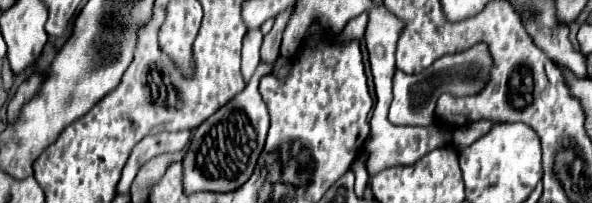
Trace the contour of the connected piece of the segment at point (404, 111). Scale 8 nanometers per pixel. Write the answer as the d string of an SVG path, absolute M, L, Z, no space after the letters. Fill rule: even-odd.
M476 44L468 48L466 52L446 54L438 58L430 70L424 70L420 74L406 74L402 70L396 70L393 77L393 100L390 106L388 120L396 126L430 126L434 122L434 106L440 94L448 92L454 96L476 96L486 88L486 82L490 78L490 70L494 66L494 58L490 54L488 44ZM456 58L474 58L472 60L456 60Z

